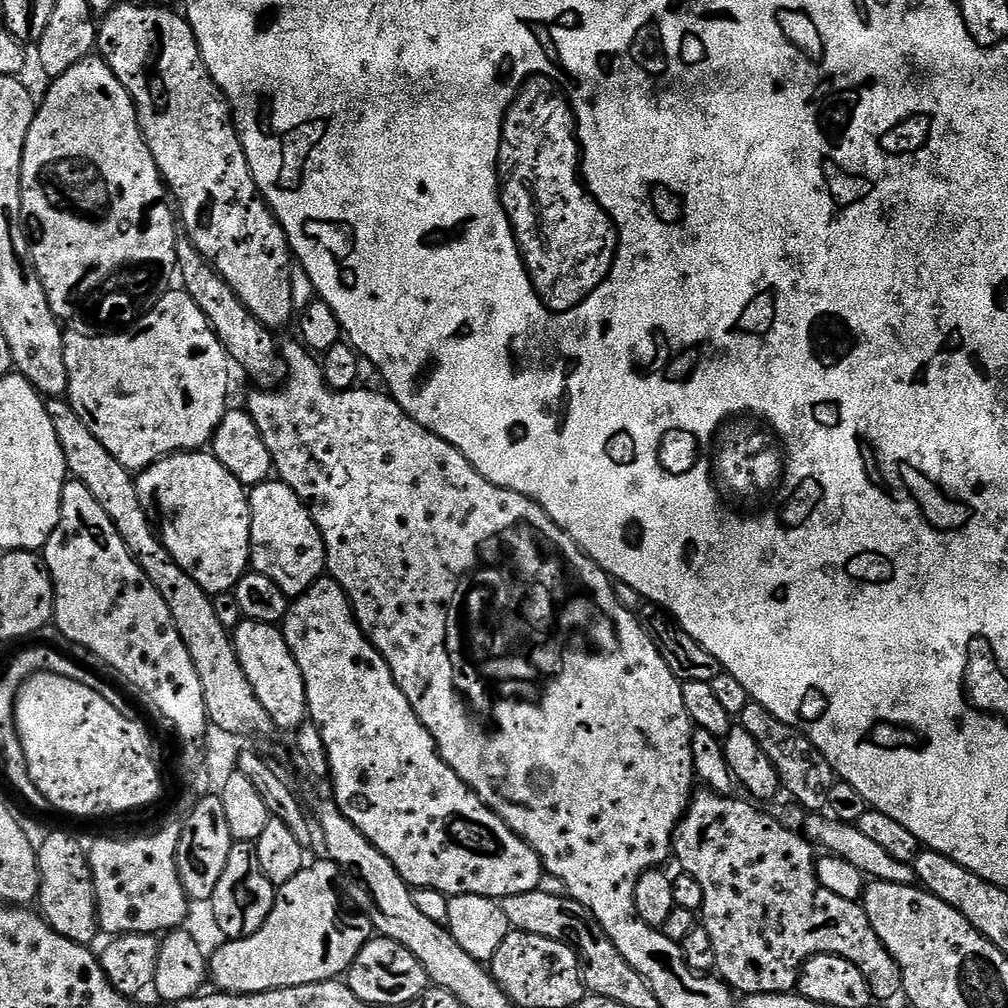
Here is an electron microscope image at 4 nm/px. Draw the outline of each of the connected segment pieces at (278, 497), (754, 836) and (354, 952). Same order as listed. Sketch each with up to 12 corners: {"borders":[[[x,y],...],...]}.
{"borders":[[[279,478],[249,491],[253,572],[289,598],[326,572],[324,539]],[[697,791],[674,856],[702,886],[715,971],[792,992],[809,956],[873,1001],[902,970],[863,903],[747,799]],[[332,860],[211,953],[222,992],[343,977],[373,939]]]}

